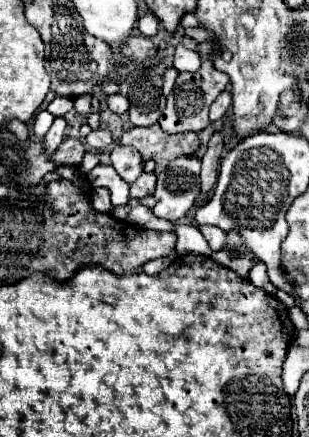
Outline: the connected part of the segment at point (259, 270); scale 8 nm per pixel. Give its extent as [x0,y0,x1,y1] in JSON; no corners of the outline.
[249,261,276,295]

